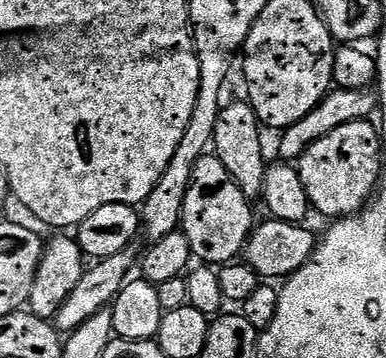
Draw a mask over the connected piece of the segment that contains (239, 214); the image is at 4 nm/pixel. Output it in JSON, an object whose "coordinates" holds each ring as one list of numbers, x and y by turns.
{"coordinates":[[207,155,198,161,190,180,188,195,184,199,184,211,180,222,181,232,186,234,193,256,197,260,199,257,202,260,199,262,210,267,221,267,237,262,243,256,246,240,254,232,256,224,256,218,254,218,253,211,250,210,250,205,252,205,251,198,246,197,244,191,240,191,240,187,232,179,232,175,228,175,228,167,224,167,224,163,220,163,218,157]]}

